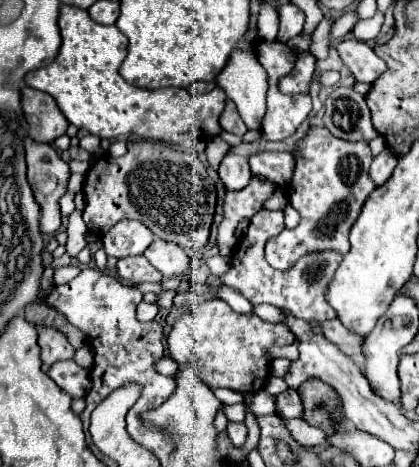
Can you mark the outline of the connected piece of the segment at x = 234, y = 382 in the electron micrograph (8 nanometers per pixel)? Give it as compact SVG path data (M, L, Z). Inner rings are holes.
M220 299L200 301L192 311L184 313L168 335L168 347L172 359L180 365L188 363L194 353L198 357L200 375L210 389L226 387L238 393L256 393L266 387L270 377L272 357L268 349L272 345L292 345L294 335L282 323L262 321L254 313L234 313L228 303Z

